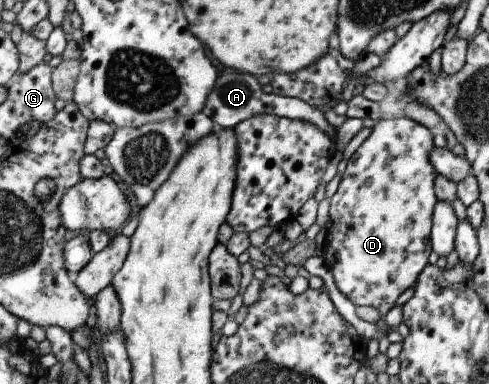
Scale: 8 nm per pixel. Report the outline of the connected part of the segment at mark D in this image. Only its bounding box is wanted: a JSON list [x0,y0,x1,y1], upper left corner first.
[325,117,437,316]

